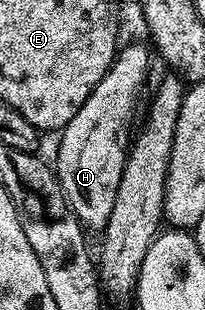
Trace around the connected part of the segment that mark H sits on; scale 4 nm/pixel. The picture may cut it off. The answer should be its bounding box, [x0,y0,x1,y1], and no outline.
[53,45,153,231]

